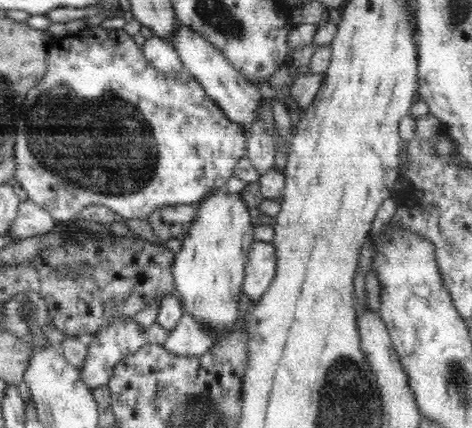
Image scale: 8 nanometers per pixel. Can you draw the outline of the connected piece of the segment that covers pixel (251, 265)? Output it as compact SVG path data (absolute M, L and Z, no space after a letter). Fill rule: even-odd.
M254 240L245 265L242 289L253 300L260 300L275 276L275 245L270 242Z

